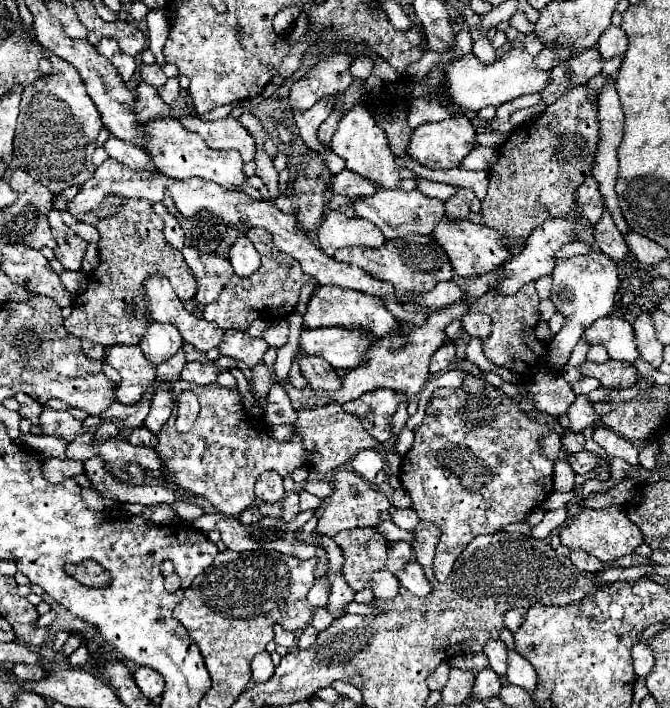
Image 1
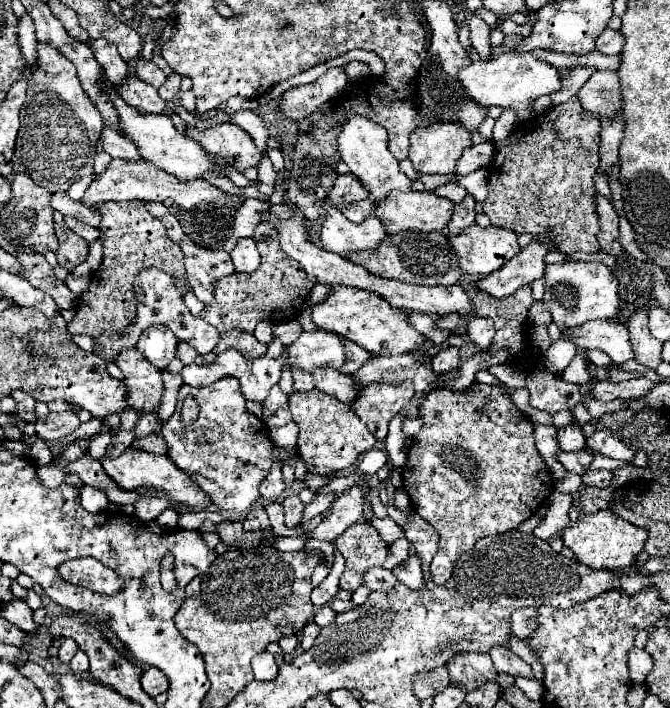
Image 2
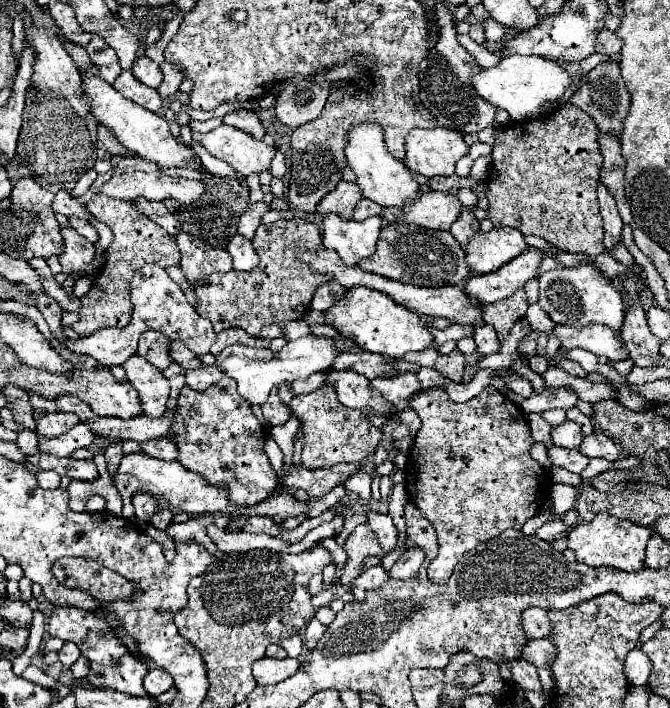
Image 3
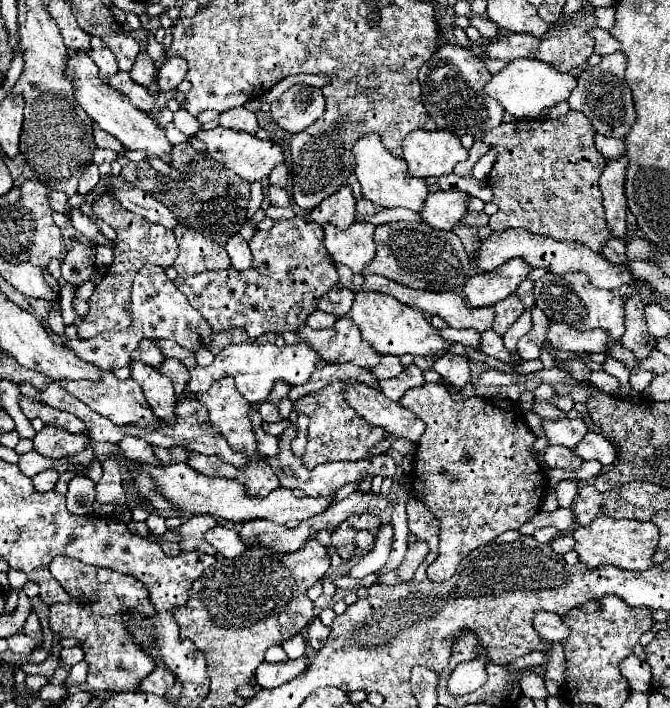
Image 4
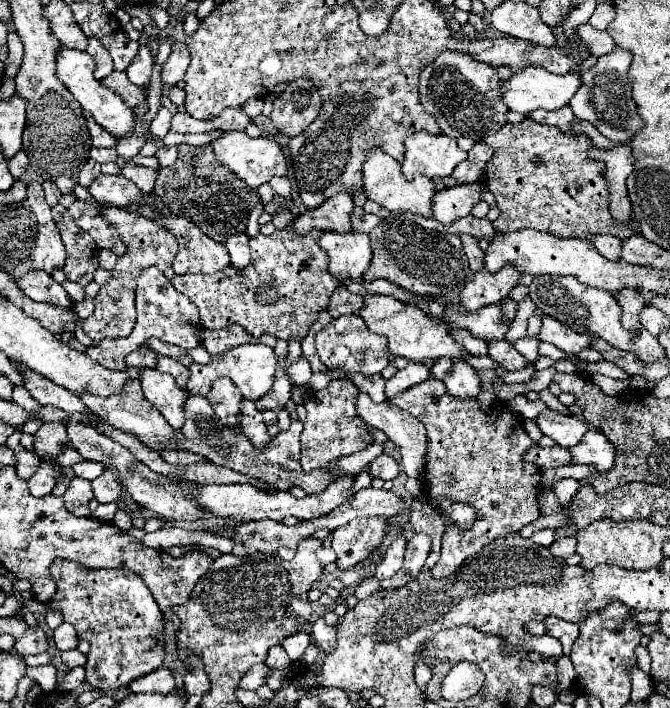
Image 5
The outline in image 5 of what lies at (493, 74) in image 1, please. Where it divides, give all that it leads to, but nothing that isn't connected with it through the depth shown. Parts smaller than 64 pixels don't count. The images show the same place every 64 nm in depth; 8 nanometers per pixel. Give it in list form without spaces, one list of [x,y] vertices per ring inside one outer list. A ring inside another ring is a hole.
[[[528,66],[528,68],[522,68],[518,72],[514,72],[514,76],[506,82],[502,82],[502,96],[504,96],[504,102],[510,110],[514,112],[520,112],[520,114],[530,114],[532,110],[538,110],[538,108],[544,108],[544,110],[558,110],[558,108],[564,108],[570,104],[570,98],[578,92],[582,80],[580,80],[580,74],[564,74],[564,76],[558,76],[558,74],[552,74],[552,72],[546,72],[544,68],[534,68],[534,66]]]

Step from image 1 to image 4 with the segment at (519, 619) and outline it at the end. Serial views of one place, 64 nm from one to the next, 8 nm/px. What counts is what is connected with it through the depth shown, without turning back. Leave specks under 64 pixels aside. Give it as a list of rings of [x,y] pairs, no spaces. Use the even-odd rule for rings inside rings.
[[[536,612],[534,628],[540,634],[540,638],[544,638],[548,642],[564,644],[568,640],[568,626],[562,622],[560,616],[556,616],[552,612]]]

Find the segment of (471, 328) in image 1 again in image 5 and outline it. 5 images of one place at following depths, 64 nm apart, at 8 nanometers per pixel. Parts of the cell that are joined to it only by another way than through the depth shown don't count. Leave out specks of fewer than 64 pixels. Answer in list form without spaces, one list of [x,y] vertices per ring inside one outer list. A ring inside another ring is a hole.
[[[506,340],[498,342],[488,342],[490,346],[490,356],[506,370],[522,370],[528,366],[528,360]]]

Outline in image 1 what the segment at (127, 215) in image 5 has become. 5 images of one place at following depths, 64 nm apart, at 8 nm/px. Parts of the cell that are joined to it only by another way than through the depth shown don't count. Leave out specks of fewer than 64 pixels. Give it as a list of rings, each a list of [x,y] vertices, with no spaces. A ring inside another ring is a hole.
[[[130,198],[116,214],[102,218],[96,228],[100,232],[100,264],[88,274],[88,288],[74,298],[72,314],[64,320],[64,326],[70,334],[102,346],[138,344],[148,324],[142,280],[152,274],[168,278],[180,300],[194,298],[196,280],[182,252],[176,252],[176,248],[164,240],[164,224],[152,212],[150,202]]]

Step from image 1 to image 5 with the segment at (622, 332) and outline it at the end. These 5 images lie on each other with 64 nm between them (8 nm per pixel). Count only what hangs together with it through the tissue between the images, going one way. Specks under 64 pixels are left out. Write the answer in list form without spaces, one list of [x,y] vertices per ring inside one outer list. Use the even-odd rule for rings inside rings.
[[[542,316],[542,328],[538,332],[538,340],[554,344],[556,348],[560,348],[562,352],[566,352],[570,356],[570,354],[578,354],[584,348],[588,348],[590,342],[594,340],[594,334],[588,334],[588,336],[576,334],[574,330],[560,324],[552,316]]]

